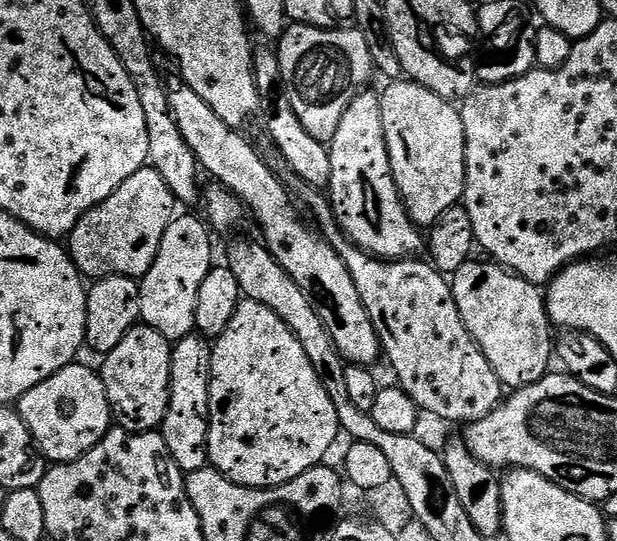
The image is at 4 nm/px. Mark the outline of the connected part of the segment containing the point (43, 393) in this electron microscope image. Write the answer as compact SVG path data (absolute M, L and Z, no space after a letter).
M80 364L67 365L62 371L50 375L50 379L38 383L38 387L30 387L30 391L26 391L26 395L22 395L18 402L18 412L30 431L32 444L52 463L73 461L86 455L114 425L112 408L108 402L104 380L95 368L87 369L86 366Z

